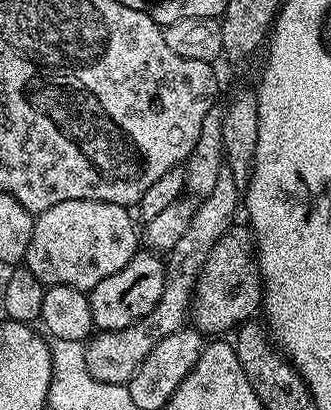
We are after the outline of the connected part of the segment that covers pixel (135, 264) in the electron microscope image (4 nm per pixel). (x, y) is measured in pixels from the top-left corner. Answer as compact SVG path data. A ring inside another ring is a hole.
M137 251L121 271L113 271L113 275L101 279L97 287L89 290L91 298L91 314L95 320L94 328L99 331L108 329L124 329L144 320L157 307L167 282L167 267L164 258L158 253Z

